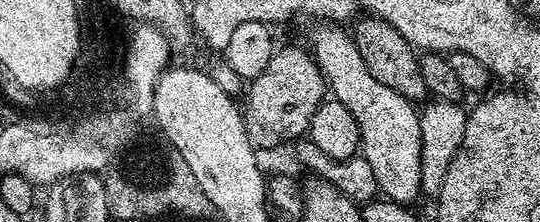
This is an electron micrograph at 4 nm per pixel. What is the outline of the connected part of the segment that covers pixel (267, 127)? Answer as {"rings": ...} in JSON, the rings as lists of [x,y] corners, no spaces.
{"rings":[[[279,46],[264,71],[255,79],[249,80],[247,87],[250,88],[246,91],[246,107],[244,103],[242,120],[246,123],[246,132],[251,143],[258,149],[278,147],[285,139],[294,139],[297,135],[305,136],[310,129],[312,113],[316,113],[318,104],[324,99],[324,80],[318,64],[307,50],[304,52],[298,47]]]}

